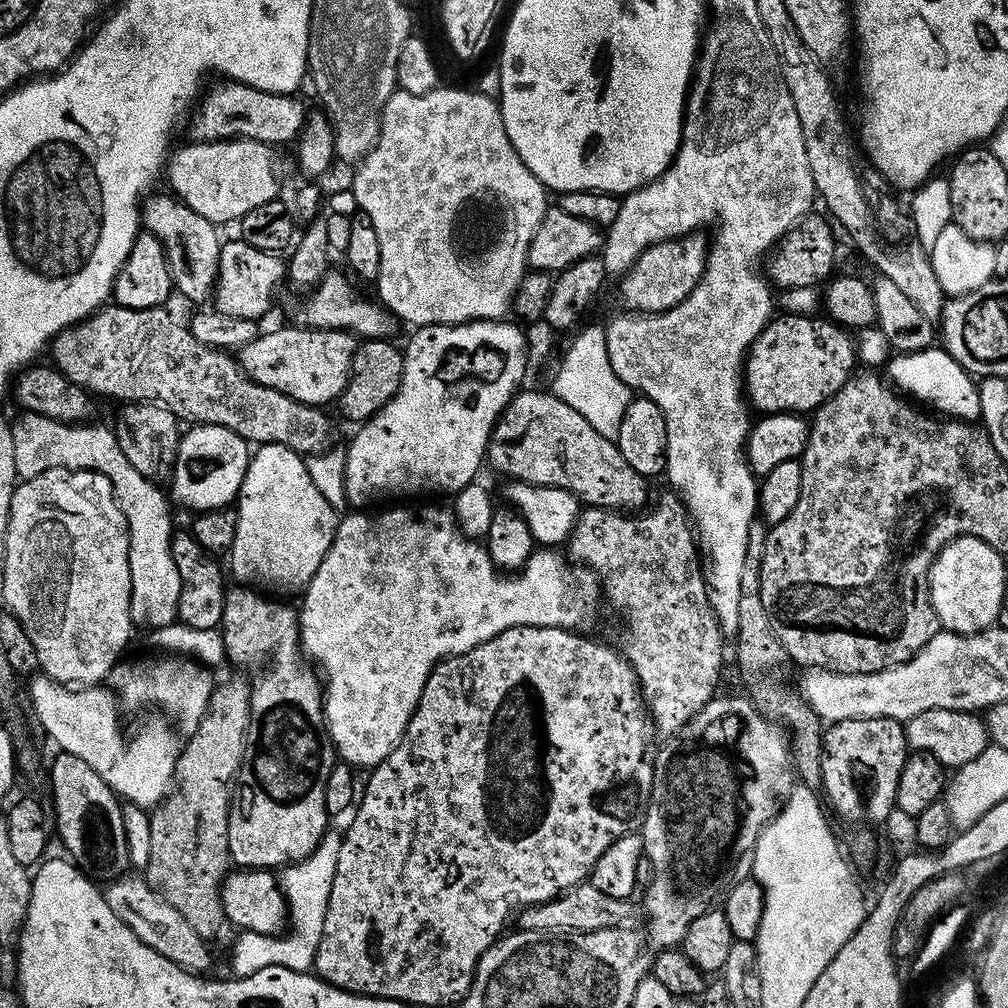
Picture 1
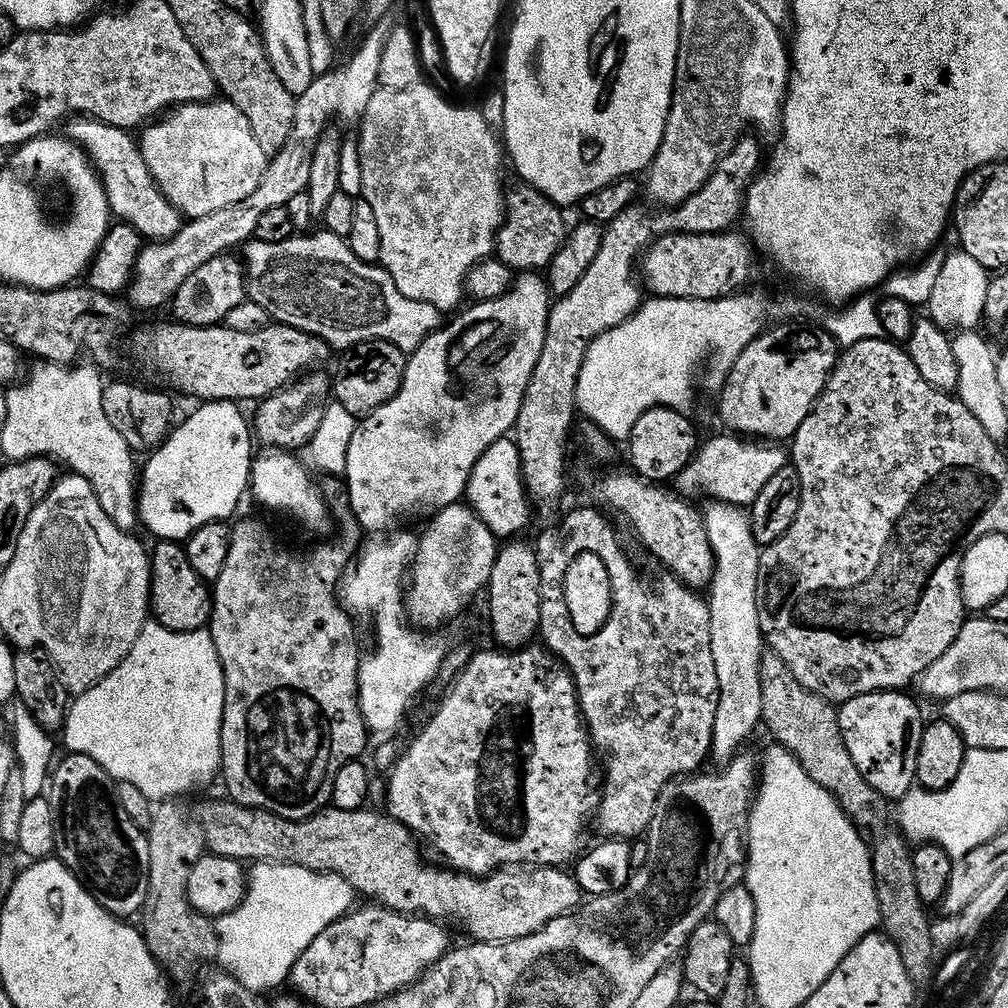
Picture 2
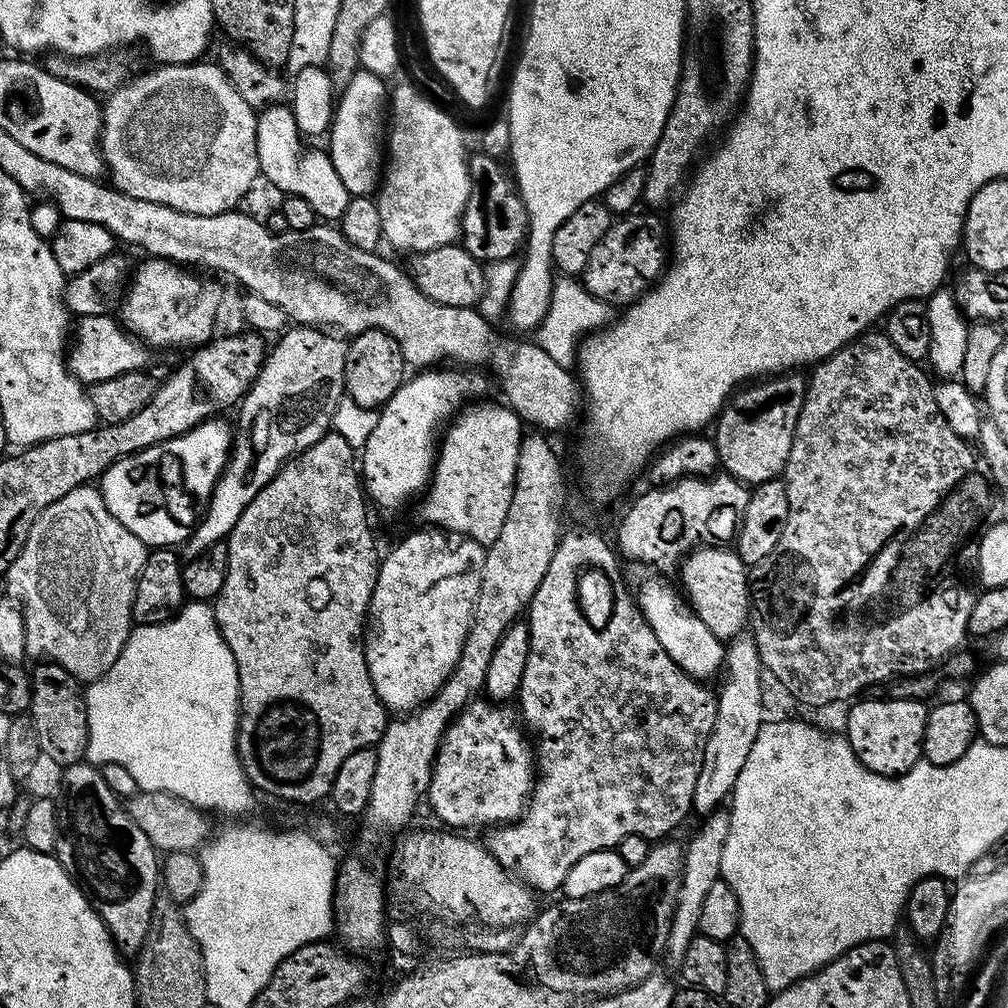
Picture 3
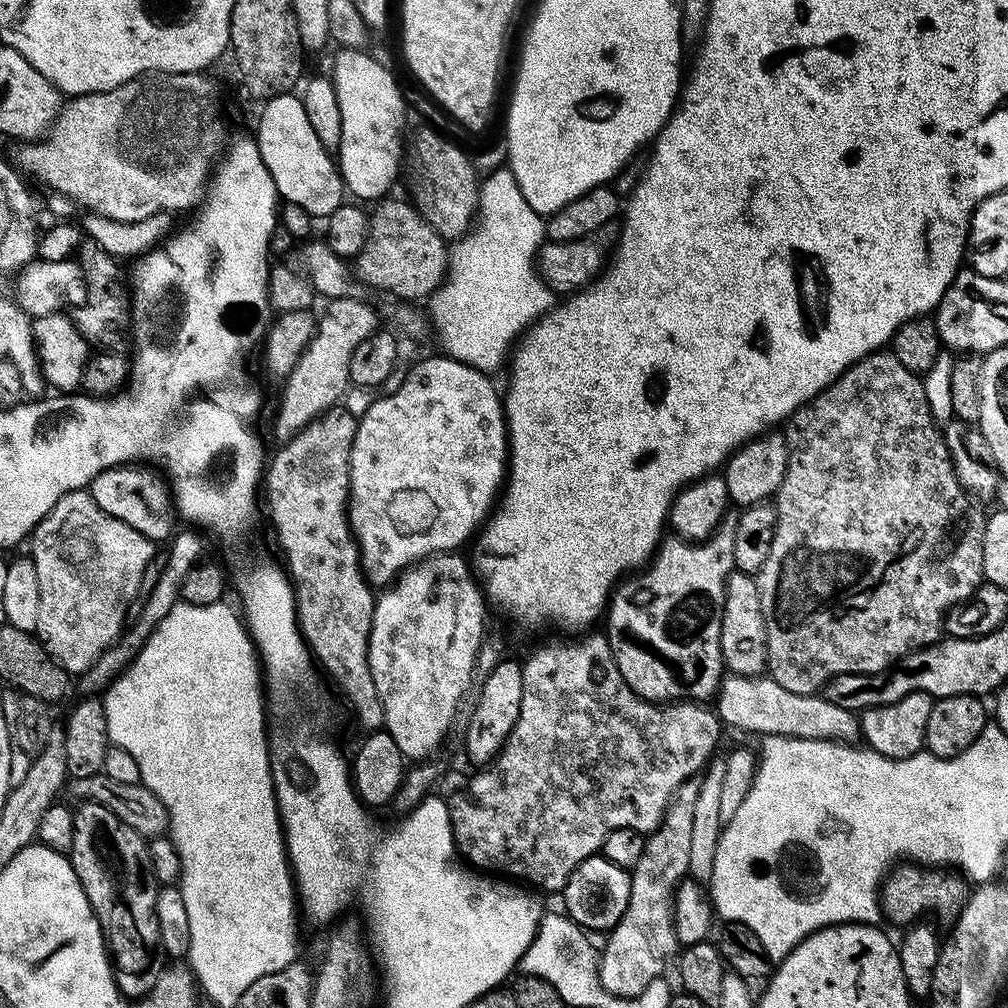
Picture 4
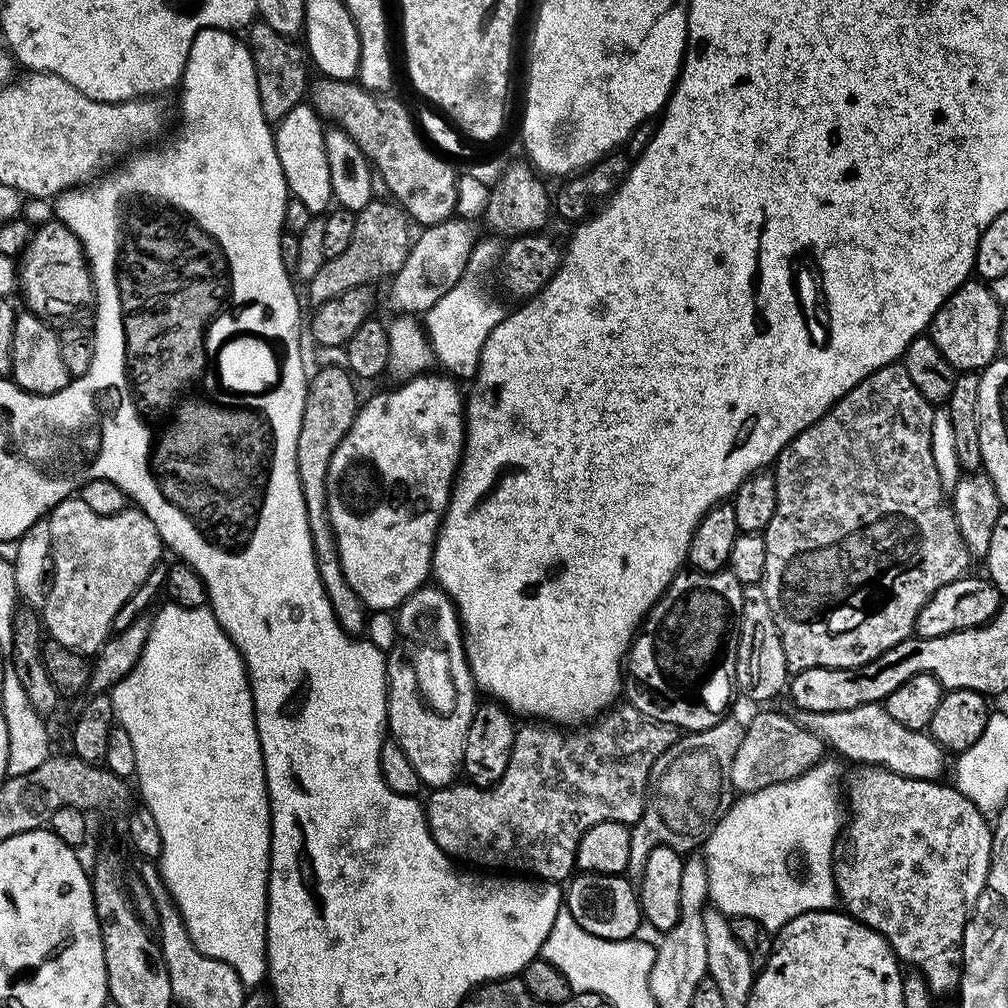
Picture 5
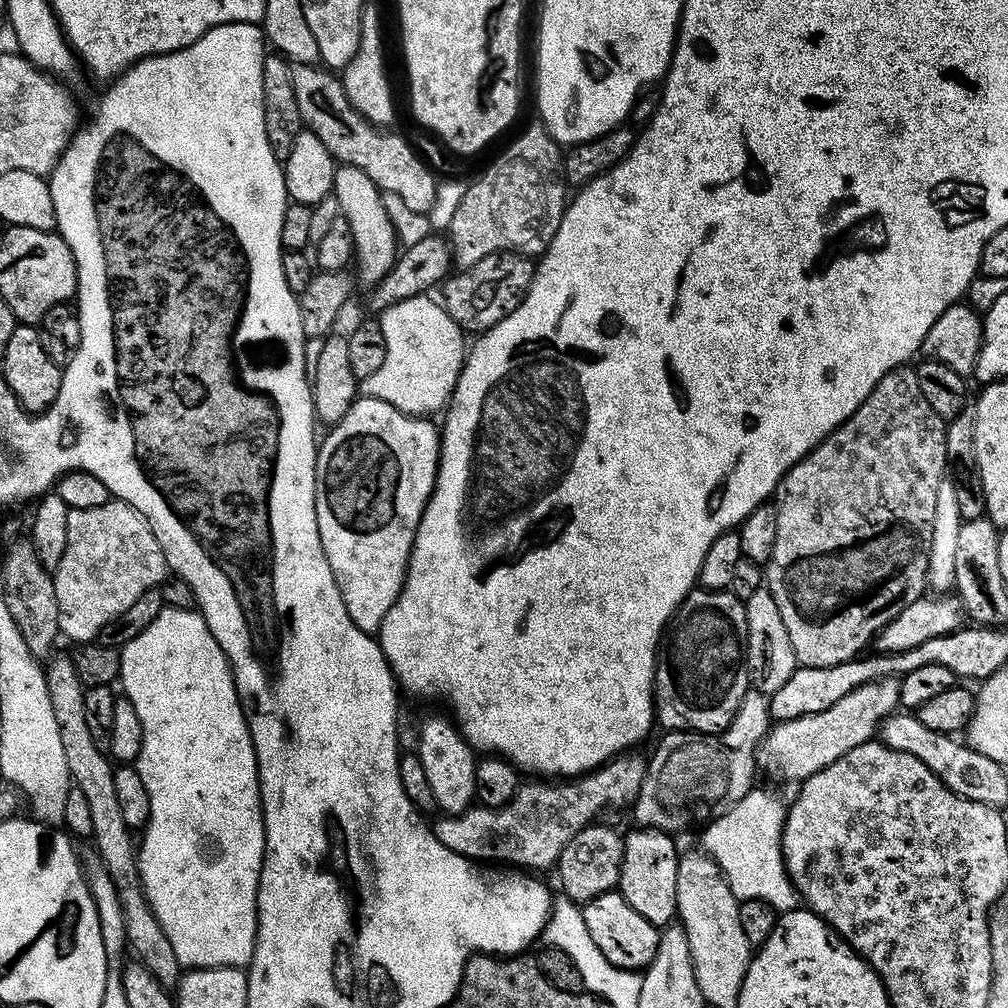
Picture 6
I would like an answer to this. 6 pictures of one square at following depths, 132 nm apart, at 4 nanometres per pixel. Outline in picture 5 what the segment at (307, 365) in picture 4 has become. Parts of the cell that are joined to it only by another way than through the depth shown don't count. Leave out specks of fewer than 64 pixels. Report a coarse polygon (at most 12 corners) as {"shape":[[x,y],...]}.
{"shape":[[467,219],[421,227],[387,281],[392,314],[425,314],[467,269]]}

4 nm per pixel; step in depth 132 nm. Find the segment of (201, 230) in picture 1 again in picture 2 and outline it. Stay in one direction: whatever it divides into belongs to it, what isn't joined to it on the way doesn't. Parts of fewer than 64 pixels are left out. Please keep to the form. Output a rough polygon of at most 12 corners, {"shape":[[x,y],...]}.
{"shape":[[67,121],[113,217],[152,242],[181,230],[131,131]]}

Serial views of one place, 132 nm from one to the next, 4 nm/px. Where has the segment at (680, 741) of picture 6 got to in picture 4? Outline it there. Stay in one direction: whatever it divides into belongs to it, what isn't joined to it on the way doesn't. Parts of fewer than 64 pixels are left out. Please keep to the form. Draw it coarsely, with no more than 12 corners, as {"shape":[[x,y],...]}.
{"shape":[[700,790],[676,791],[630,870],[603,988],[636,997],[680,948],[672,901],[690,864]]}

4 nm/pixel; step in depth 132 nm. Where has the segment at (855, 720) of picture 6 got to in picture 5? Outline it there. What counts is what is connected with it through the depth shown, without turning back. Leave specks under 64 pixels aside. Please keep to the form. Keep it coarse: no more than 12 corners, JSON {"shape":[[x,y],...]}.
{"shape":[[780,712],[747,721],[731,763],[737,793],[821,763],[823,740]]}

